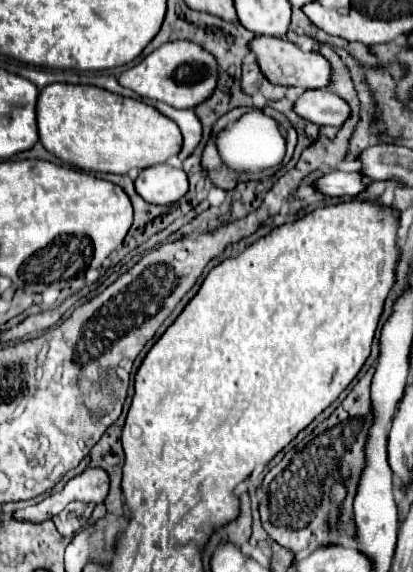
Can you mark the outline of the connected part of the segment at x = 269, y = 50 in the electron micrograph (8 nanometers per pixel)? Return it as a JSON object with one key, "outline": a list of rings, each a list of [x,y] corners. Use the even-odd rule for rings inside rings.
{"outline":[[[255,35],[255,39],[249,41],[249,51],[255,53],[261,73],[275,85],[285,85],[285,87],[297,85],[297,87],[305,87],[305,89],[319,89],[329,83],[331,67],[325,61],[325,57],[315,51],[305,53],[287,39],[277,39],[277,37],[269,37],[269,35],[263,35],[263,37]]]}

